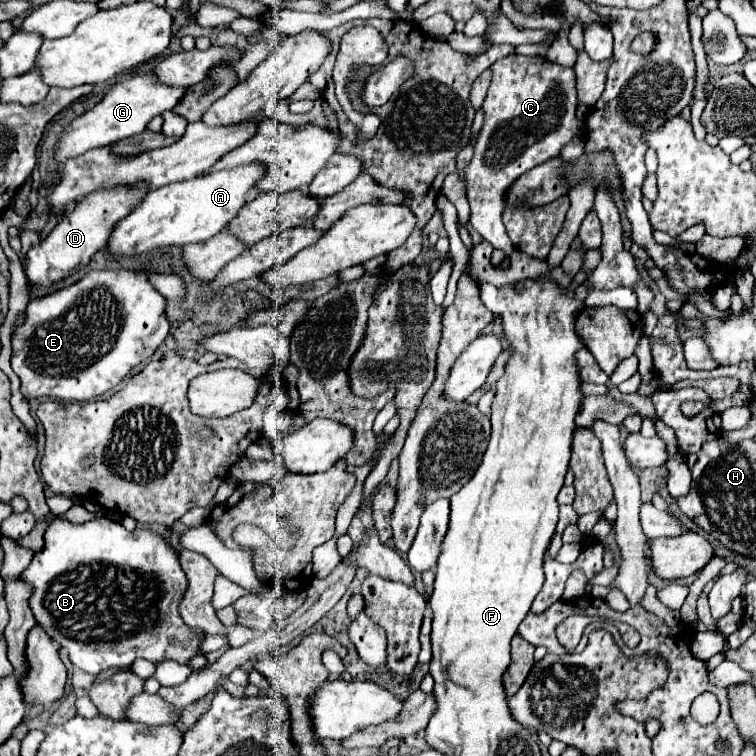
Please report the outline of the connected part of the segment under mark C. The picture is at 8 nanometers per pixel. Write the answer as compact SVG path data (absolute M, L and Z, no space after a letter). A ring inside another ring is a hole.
M508 55L498 59L492 67L492 83L488 87L488 95L484 99L484 125L480 131L480 137L474 143L474 155L472 161L464 169L466 187L468 187L468 201L470 201L470 225L494 247L510 255L514 251L514 245L510 237L504 231L502 223L502 211L504 211L504 199L502 193L518 175L526 173L530 167L540 165L560 153L560 149L572 141L572 137L582 133L582 123L576 119L576 107L578 99L574 95L574 69L560 67L556 63L550 63L544 57L524 57L524 55Z

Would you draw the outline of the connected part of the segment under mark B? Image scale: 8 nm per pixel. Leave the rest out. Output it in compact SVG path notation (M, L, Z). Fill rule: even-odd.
M96 517L92 521L86 521L82 525L74 525L66 519L54 519L44 535L46 539L46 547L42 549L42 553L34 555L32 563L28 565L28 569L20 575L20 581L32 585L32 595L30 595L30 607L32 607L32 613L38 621L38 625L44 627L44 631L54 639L58 641L64 649L68 649L68 655L70 655L70 661L74 667L90 673L90 675L98 675L100 671L108 669L108 667L128 667L132 665L134 659L142 657L142 659L148 659L152 663L160 663L164 659L174 659L182 665L188 663L188 659L192 659L194 655L198 655L198 645L204 637L204 633L200 629L190 629L186 627L186 623L182 623L182 617L178 615L178 603L182 601L182 595L186 591L186 575L178 563L178 553L168 545L166 539L162 539L160 535L148 531L148 529L140 529L136 527L134 531L126 531L120 523L116 521L110 521L106 517Z

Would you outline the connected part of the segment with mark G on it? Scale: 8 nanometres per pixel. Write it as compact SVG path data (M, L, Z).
M134 75L132 79L116 83L96 107L88 109L80 117L74 117L70 125L62 131L60 141L54 147L56 165L64 167L68 159L78 157L90 149L114 145L126 137L138 135L140 131L146 129L152 117L162 115L166 109L174 109L184 93L186 93L184 87L158 87L152 75Z

